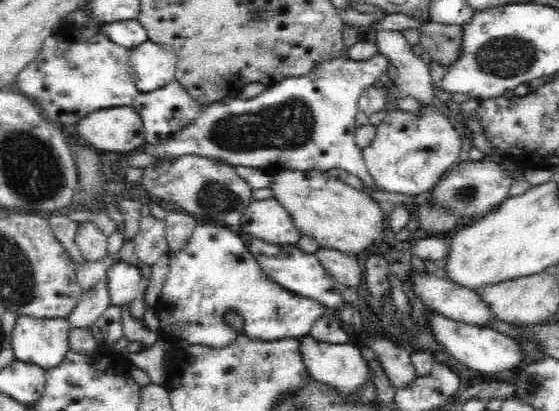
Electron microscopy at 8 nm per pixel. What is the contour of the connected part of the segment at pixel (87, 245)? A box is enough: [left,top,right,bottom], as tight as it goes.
[76,219,108,261]

